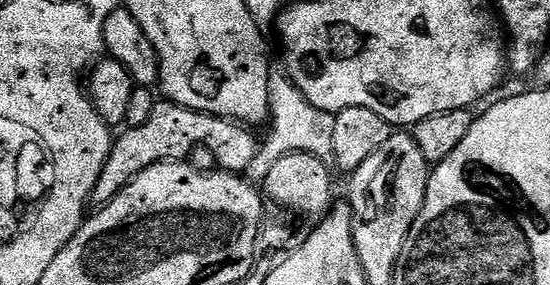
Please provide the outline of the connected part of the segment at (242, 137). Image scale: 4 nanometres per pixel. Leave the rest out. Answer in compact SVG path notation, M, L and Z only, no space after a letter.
M167 99L155 105L150 119L146 119L142 127L125 128L123 132L121 137L119 134L113 140L110 155L98 175L96 189L90 198L93 206L99 207L114 199L142 171L165 161L183 162L197 147L210 151L216 169L225 173L244 175L248 168L256 165L258 137L256 141L252 134L255 132L239 123L223 117L211 117L209 113L199 113Z

